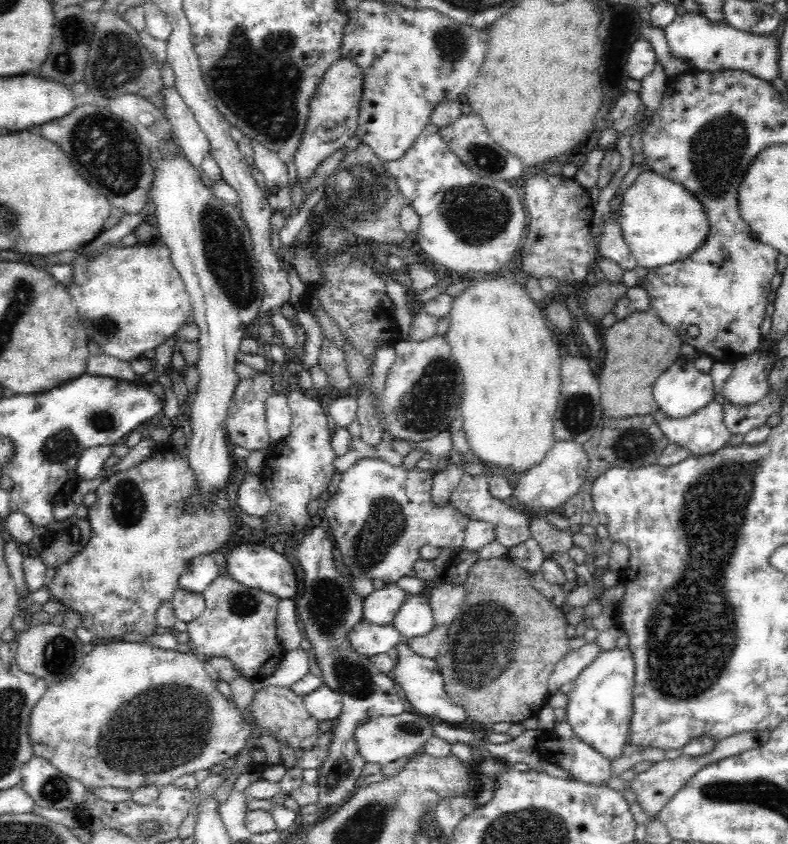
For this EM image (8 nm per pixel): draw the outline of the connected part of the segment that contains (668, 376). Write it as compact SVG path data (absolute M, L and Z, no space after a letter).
M676 362L653 384L658 409L670 419L683 419L714 401L709 374L702 374L690 362Z

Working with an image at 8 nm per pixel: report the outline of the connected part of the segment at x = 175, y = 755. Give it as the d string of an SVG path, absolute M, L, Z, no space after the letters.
M136 638L95 645L84 657L81 668L66 680L49 685L32 709L29 738L33 753L49 760L60 772L79 780L87 789L161 788L177 778L223 763L244 748L252 726L242 718L234 703L216 689L202 666L203 661L193 652L162 650Z

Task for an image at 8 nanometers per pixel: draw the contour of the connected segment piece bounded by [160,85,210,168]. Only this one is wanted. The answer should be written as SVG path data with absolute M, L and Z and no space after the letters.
M163 85L160 97L164 103L162 111L178 137L182 153L194 167L200 167L202 159L208 156L210 150L206 133L200 128L195 114L188 108L175 86Z

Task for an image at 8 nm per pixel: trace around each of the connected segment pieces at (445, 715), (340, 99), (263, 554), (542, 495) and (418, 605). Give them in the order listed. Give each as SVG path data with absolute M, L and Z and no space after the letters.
M401 641L397 648L399 652L398 664L392 669L392 672L394 672L393 680L404 690L404 694L416 710L416 714L431 717L438 722L462 722L466 720L467 713L460 705L454 704L445 691L443 676L439 671L436 659L418 656L415 652L412 652L408 645Z
M345 58L336 60L323 74L316 92L308 104L306 127L295 155L298 180L305 182L327 156L342 149L355 136L357 130L360 96L363 95L363 72L355 61Z
M242 544L238 548L232 548L228 552L228 564L226 563L226 571L224 574L230 575L236 582L250 588L257 588L262 592L274 595L279 599L291 599L296 596L296 583L299 579L299 572L294 572L292 564L274 552L272 548L266 546L248 546Z
M558 441L547 450L547 454L544 455L543 460L533 468L526 471L522 477L516 478L518 484L513 488L513 494L518 496L520 504L526 506L531 513L525 513L531 516L532 514L545 514L548 511L554 510L557 506L560 506L564 500L568 500L570 496L580 488L580 484L584 483L586 474L589 468L589 461L586 453L584 452L583 445L574 441Z
M422 594L406 596L392 623L404 638L426 636L436 626L429 597Z

